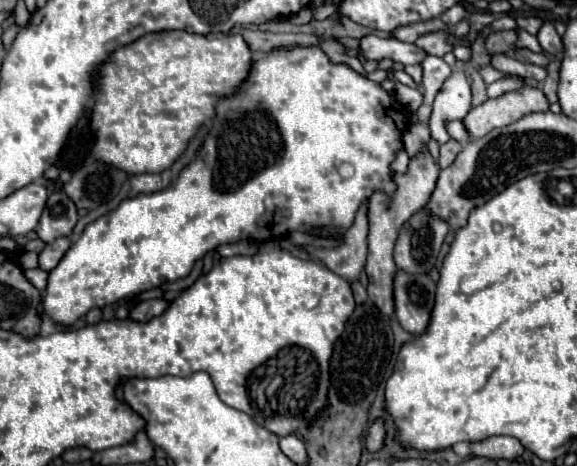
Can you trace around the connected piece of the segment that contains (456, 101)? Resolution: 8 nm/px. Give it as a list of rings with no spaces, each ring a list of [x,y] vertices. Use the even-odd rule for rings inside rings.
[[[453,72],[441,92],[437,94],[433,103],[433,116],[431,116],[431,137],[437,144],[445,144],[450,136],[445,130],[444,122],[447,120],[463,120],[467,112],[473,108],[471,104],[471,86],[463,72]]]

